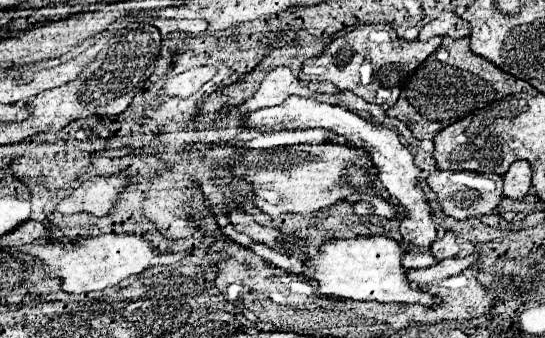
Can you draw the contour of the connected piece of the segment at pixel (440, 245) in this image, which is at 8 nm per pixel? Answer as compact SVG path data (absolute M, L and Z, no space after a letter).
M446 232L442 238L438 238L434 244L432 244L432 254L436 260L446 260L446 258L454 258L458 256L460 248L456 244L456 238L454 238L454 232Z

